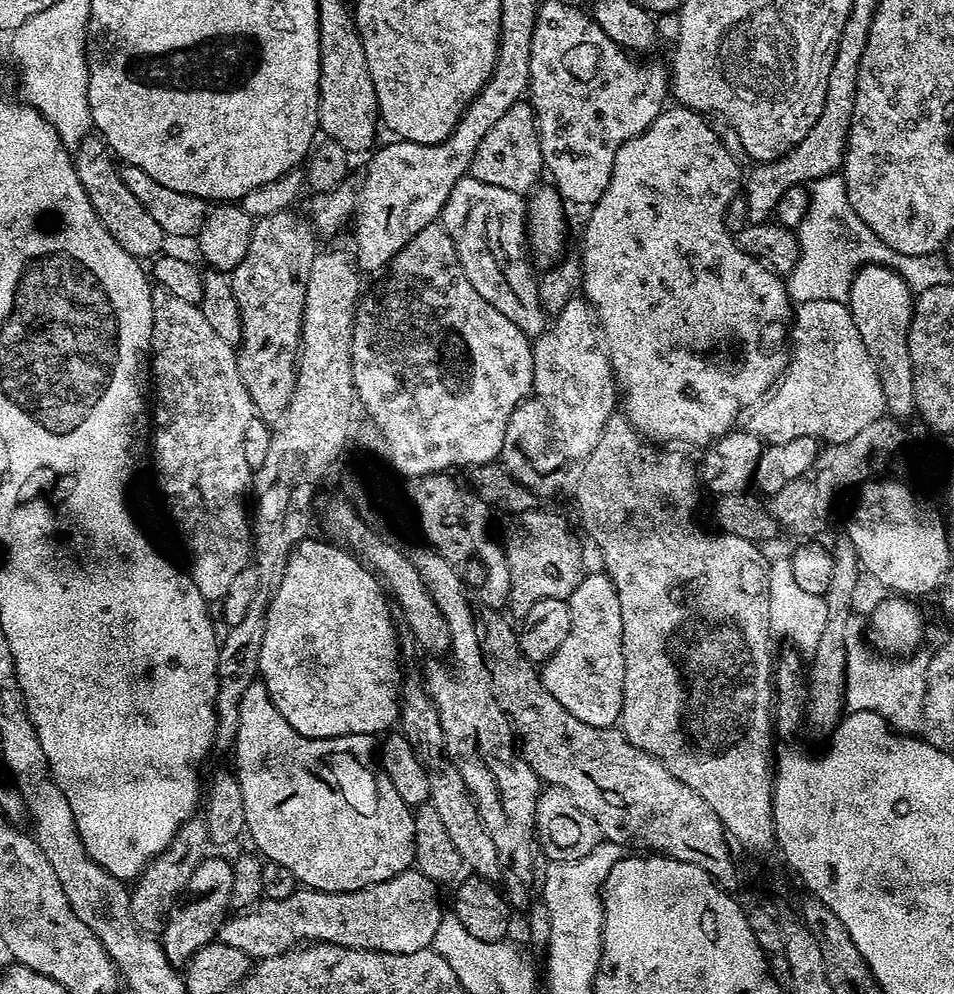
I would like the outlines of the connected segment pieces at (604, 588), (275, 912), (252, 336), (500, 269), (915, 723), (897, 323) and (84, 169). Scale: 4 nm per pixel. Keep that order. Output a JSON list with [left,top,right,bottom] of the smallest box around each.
[[539,570,624,728],[218,870,442,960],[230,210,318,422],[439,174,550,338],[844,638,929,734],[846,264,916,418],[74,134,166,262]]

